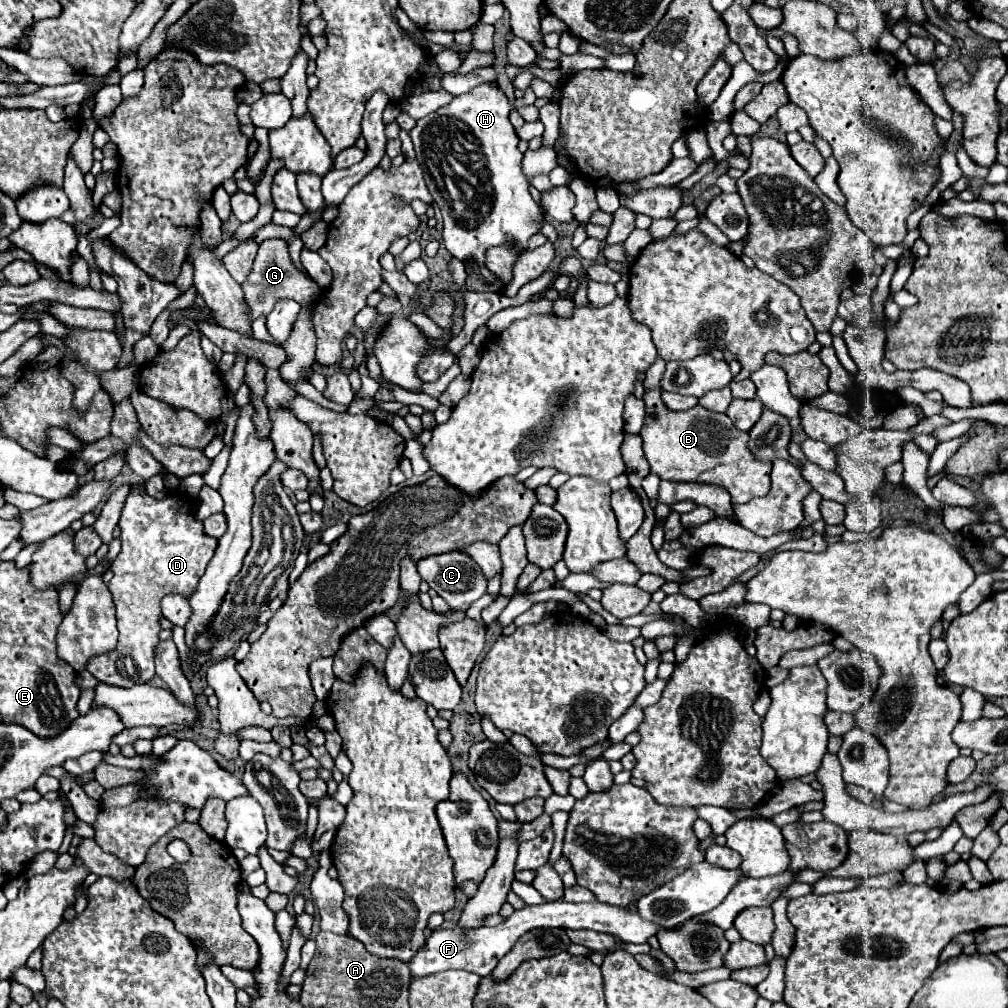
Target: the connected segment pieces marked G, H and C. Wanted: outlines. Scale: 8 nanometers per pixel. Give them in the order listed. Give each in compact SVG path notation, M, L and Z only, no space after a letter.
M279 238L265 240L259 244L259 252L257 252L253 270L241 286L245 292L245 304L249 308L251 320L257 320L261 316L269 316L269 312L275 308L275 304L283 298L295 300L299 304L311 304L317 298L317 294L321 294L321 288L317 286L317 282L293 264L293 260L289 256L289 244L285 240L279 240Z
M483 82L483 84L479 84L477 88L469 90L467 94L455 96L447 106L441 106L437 112L433 112L433 114L429 114L429 116L417 120L415 128L411 130L411 140L413 140L415 152L417 152L417 162L421 164L421 170L423 170L427 188L429 188L429 192L433 194L433 202L441 208L441 214L443 214L443 226L445 226L445 228L443 228L443 242L445 242L445 248L447 248L455 258L459 258L459 260L473 260L473 262L477 262L477 264L481 266L481 272L483 272L485 282L493 282L493 280L495 280L495 276L483 266L485 250L491 248L491 246L503 244L507 238L515 238L515 240L519 240L521 246L527 246L529 236L533 236L533 234L539 230L537 222L543 220L543 214L539 212L539 206L533 202L533 196L531 196L531 192L529 192L529 182L527 182L527 178L525 178L523 172L521 172L521 158L523 158L523 154L517 150L519 136L515 134L515 128L513 128L511 122L509 122L509 112L511 112L511 102L507 100L503 88L501 88L497 82Z
M449 552L449 554L437 554L437 556L429 556L421 562L417 562L417 570L421 574L421 578L429 584L429 588L433 588L441 598L445 598L445 602L457 610L461 606L467 606L471 602L475 602L477 598L481 598L487 590L487 578L481 572L481 568L477 568L475 560L465 554L465 552Z

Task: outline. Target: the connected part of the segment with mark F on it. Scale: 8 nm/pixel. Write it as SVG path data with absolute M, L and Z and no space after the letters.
M563 900L545 902L539 906L525 906L521 910L515 910L509 918L505 918L499 926L493 926L493 928L481 926L481 928L461 930L455 926L455 928L433 930L425 946L409 960L411 976L419 978L427 974L445 972L445 970L471 970L479 976L487 976L493 972L499 960L513 948L517 938L521 938L525 932L535 930L535 928L571 928L571 930L585 928L585 930L619 936L621 940L633 942L633 944L643 944L647 942L649 936L659 932L657 924L641 920L637 912L629 912L627 908L617 908L617 906L601 904L601 902L589 902L589 904L569 904Z

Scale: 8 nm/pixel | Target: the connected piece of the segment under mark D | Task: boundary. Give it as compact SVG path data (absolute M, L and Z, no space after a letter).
M167 492L167 498L157 500L149 494L129 494L121 510L121 552L111 570L113 580L109 590L117 608L119 642L111 652L95 654L87 662L87 670L99 680L117 686L145 684L155 676L155 648L161 642L161 598L167 594L191 596L203 576L217 538L205 534L203 522L197 520L193 506L179 492Z

